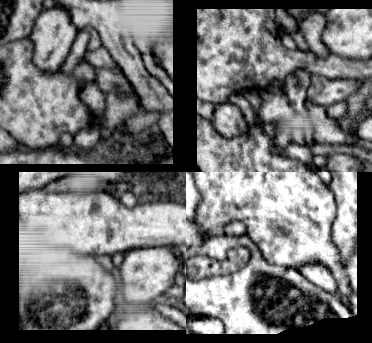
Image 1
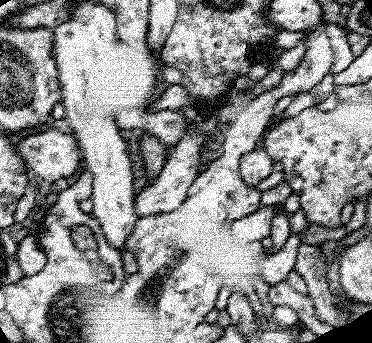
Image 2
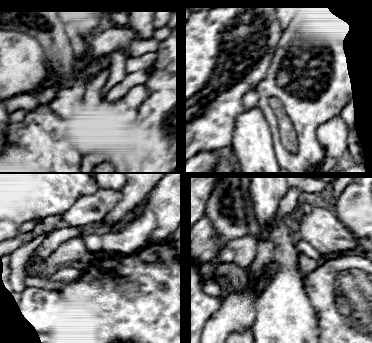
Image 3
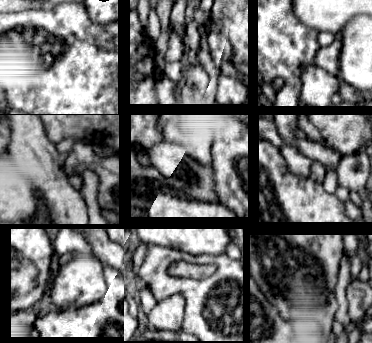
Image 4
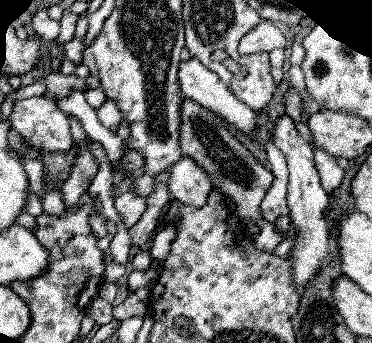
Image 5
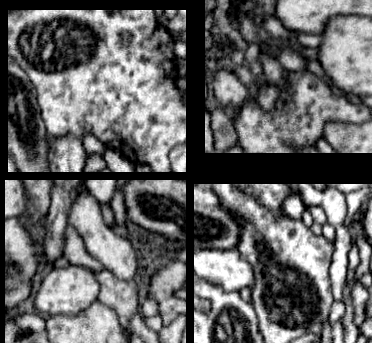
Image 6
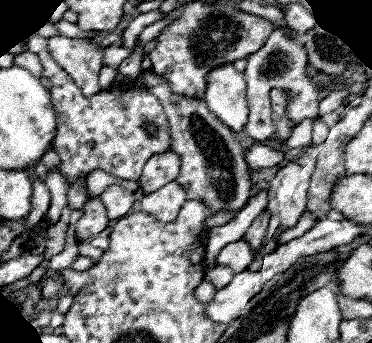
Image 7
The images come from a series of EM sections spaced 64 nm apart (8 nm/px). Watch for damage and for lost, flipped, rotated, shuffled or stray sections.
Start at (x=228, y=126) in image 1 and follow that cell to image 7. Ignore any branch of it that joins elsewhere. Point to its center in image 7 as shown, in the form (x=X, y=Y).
(x=117, y=199)

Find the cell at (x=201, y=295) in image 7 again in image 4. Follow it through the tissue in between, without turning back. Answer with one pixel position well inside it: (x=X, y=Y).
(x=140, y=187)

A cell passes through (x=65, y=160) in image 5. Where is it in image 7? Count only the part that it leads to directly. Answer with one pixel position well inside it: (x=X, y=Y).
(x=108, y=131)

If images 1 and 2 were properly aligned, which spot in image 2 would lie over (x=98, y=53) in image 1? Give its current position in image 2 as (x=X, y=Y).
(x=279, y=58)

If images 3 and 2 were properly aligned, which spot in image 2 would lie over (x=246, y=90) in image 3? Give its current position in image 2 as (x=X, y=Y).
(x=131, y=275)

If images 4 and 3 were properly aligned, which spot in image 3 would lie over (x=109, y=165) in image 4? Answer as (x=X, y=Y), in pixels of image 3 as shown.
(x=214, y=240)

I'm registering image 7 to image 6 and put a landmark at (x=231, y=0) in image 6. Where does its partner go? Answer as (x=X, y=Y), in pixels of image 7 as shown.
(x=42, y=252)

